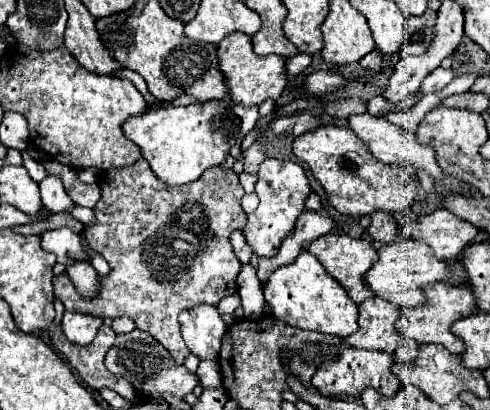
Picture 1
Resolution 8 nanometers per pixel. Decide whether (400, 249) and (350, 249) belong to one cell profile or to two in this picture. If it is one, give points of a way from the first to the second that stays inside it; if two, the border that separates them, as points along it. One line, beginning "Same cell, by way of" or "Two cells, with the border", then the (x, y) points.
Two cells, with the border (370, 293), (370, 290), (366, 289), (365, 285), (362, 285), (362, 273), (377, 262), (377, 249)

